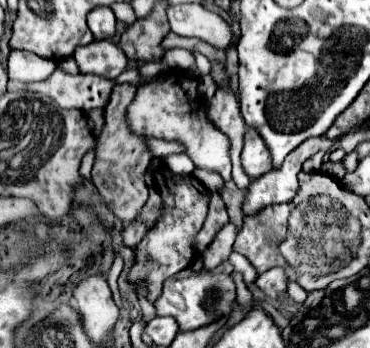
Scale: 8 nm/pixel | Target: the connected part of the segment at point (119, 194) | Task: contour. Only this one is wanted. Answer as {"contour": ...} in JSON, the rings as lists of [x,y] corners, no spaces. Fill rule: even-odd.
{"contour":[[[115,84],[113,96],[109,98],[109,104],[105,106],[105,126],[97,138],[97,150],[95,150],[95,166],[91,170],[93,184],[97,186],[99,194],[103,196],[107,208],[123,222],[129,224],[135,220],[135,216],[141,212],[145,200],[147,200],[147,186],[143,182],[143,174],[151,162],[151,152],[147,150],[141,136],[135,136],[125,120],[125,108],[133,100],[137,92],[135,84]],[[107,180],[115,188],[107,188]]]}

